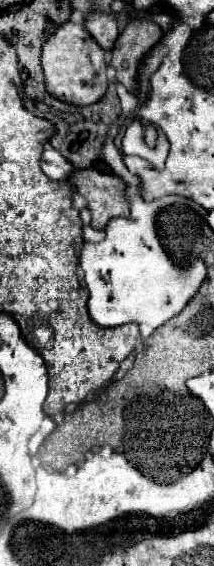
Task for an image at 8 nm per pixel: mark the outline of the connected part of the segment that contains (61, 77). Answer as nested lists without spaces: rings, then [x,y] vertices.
[[[65,22],[57,26],[53,36],[43,42],[41,66],[45,76],[45,90],[61,102],[75,106],[95,104],[107,90],[107,64],[103,48],[97,46],[91,36],[87,36],[87,30],[81,24]]]

